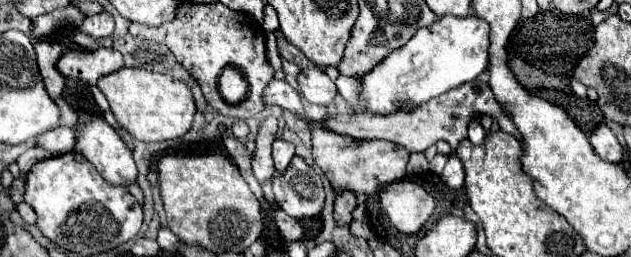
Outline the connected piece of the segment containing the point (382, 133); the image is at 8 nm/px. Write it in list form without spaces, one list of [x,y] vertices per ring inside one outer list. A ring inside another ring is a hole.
[[[474,79],[466,85],[460,85],[458,89],[444,93],[442,97],[430,99],[426,105],[420,105],[418,109],[406,113],[398,111],[394,115],[374,115],[374,113],[352,113],[352,115],[328,115],[322,121],[324,129],[330,129],[338,135],[354,137],[354,139],[386,139],[392,143],[398,143],[406,147],[410,153],[424,153],[430,145],[444,139],[450,143],[452,149],[458,147],[460,139],[466,139],[466,129],[474,113],[489,113],[489,116],[498,124],[499,129],[514,135],[519,141],[520,133],[516,129],[512,119],[501,109],[488,85],[480,79]],[[487,109],[487,111],[486,111]]]

